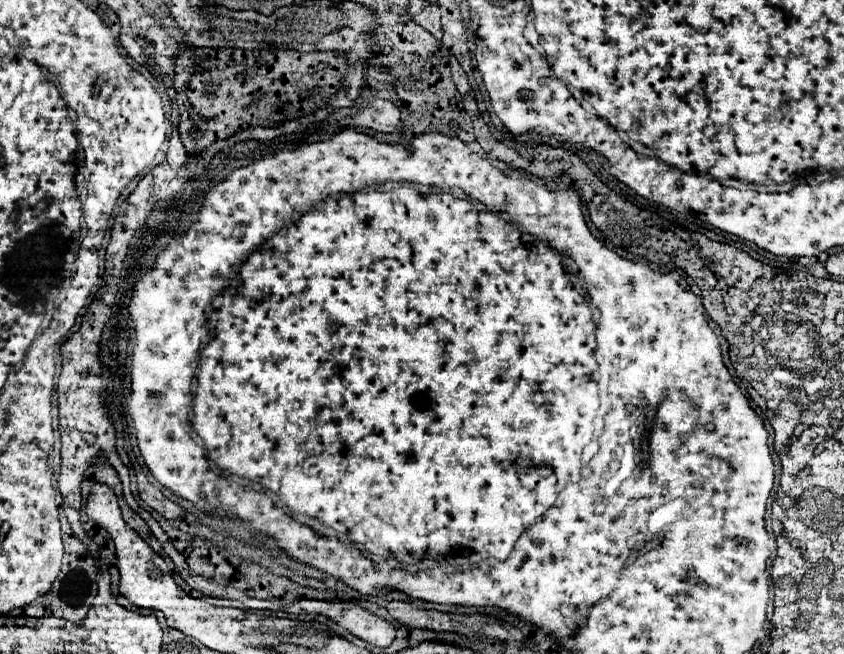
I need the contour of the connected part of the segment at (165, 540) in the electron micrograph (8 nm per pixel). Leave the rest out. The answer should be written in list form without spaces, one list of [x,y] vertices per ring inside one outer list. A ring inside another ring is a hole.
[[[145,510],[145,512],[139,512],[139,514],[141,514],[141,518],[143,518],[143,520],[149,524],[151,532],[155,534],[155,538],[157,538],[161,544],[169,544],[169,542],[171,542],[171,538],[169,538],[169,536],[163,532],[163,528],[161,528],[161,526],[159,526],[159,522],[157,522],[157,520],[151,516],[151,512],[147,512],[147,510]]]

